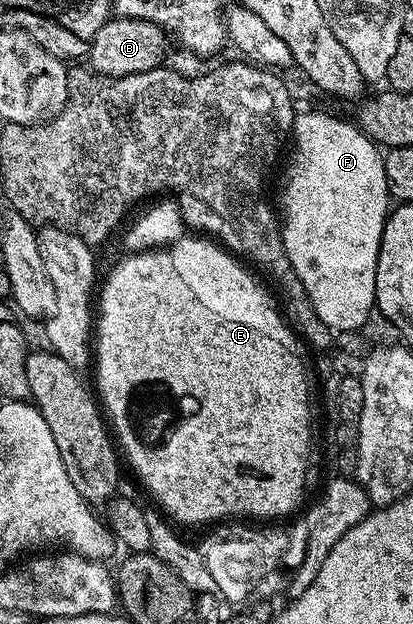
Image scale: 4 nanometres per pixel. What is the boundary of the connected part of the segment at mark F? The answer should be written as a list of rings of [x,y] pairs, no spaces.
[[[296,113],[293,127],[293,146],[295,151],[291,154],[291,167],[287,170],[287,183],[283,186],[283,214],[281,210],[281,233],[285,252],[289,256],[289,264],[293,264],[293,272],[305,284],[305,292],[309,292],[309,300],[313,300],[313,308],[317,312],[320,320],[331,329],[332,332],[341,330],[362,331],[363,325],[367,322],[371,310],[376,309],[375,304],[375,281],[377,280],[377,256],[379,255],[379,245],[383,235],[383,225],[387,223],[389,213],[389,195],[387,193],[387,177],[383,167],[384,155],[380,147],[372,142],[362,129],[354,121],[342,122],[339,118],[334,118],[331,114],[303,114]]]

